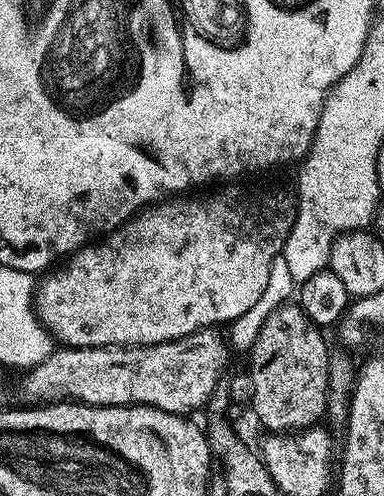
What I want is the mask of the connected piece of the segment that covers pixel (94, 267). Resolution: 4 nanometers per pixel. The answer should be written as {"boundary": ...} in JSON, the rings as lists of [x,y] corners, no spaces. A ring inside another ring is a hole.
{"boundary":[[[202,196],[199,200],[182,199],[186,198],[170,198],[139,212],[134,219],[123,224],[110,235],[78,249],[63,263],[67,263],[63,268],[55,267],[49,274],[41,277],[36,294],[36,310],[47,331],[57,341],[67,348],[113,348],[162,344],[165,340],[179,340],[191,336],[193,332],[210,330],[218,326],[214,324],[229,325],[236,318],[240,318],[240,314],[252,310],[256,302],[260,302],[264,294],[264,286],[268,286],[268,274],[272,274],[272,262],[282,254],[282,247],[286,244],[288,234],[294,225],[295,201],[285,200],[282,196]]]}

